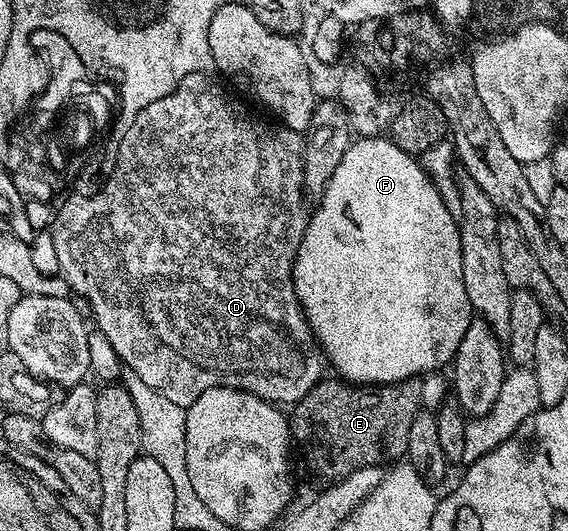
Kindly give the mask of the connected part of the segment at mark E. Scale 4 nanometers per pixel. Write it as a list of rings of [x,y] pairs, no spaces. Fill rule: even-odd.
[[[341,377],[323,378],[305,397],[293,404],[289,412],[290,437],[295,448],[302,450],[306,467],[326,485],[339,483],[358,469],[382,467],[401,460],[408,449],[408,433],[412,421],[422,407],[422,379],[405,379],[403,383],[383,383],[381,385],[359,385],[348,383]]]

